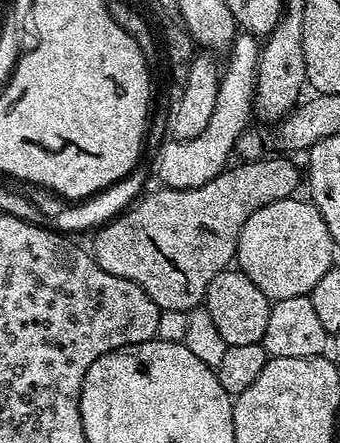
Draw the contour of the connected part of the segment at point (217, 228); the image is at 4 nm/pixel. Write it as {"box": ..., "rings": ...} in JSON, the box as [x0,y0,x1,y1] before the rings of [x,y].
{"box":[90,156,302,312],"rings":[[[265,156],[263,158],[257,158],[255,160],[244,160],[239,164],[241,166],[235,166],[235,164],[229,165],[222,171],[217,178],[210,180],[205,186],[199,186],[198,188],[190,188],[189,190],[170,190],[167,188],[159,188],[153,194],[145,193],[143,197],[139,199],[131,208],[123,211],[119,216],[112,219],[111,222],[99,227],[95,231],[92,246],[90,245],[90,253],[93,258],[96,259],[97,264],[106,272],[110,272],[114,276],[119,278],[125,278],[130,280],[134,284],[141,286],[144,291],[154,300],[154,304],[160,307],[161,311],[166,310],[183,310],[185,312],[192,312],[192,309],[197,305],[198,307],[204,301],[204,294],[208,290],[210,280],[219,270],[229,269],[233,265],[236,258],[236,246],[240,242],[240,233],[244,227],[244,222],[252,215],[255,210],[262,208],[266,204],[271,202],[277,202],[283,198],[293,197],[297,192],[296,185],[301,185],[302,174],[296,171],[296,166],[292,162],[287,162],[287,157],[276,156],[280,158],[271,158],[271,156]]]}

